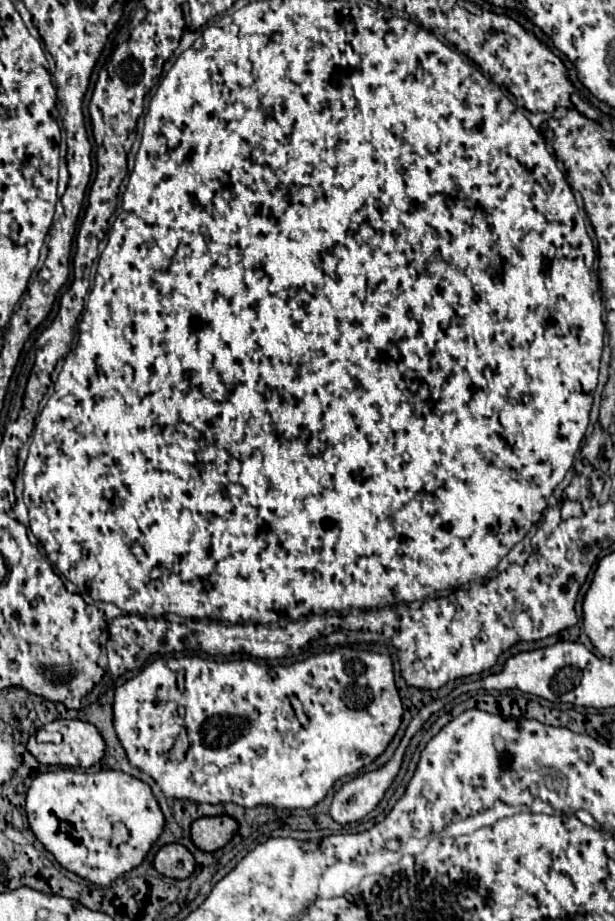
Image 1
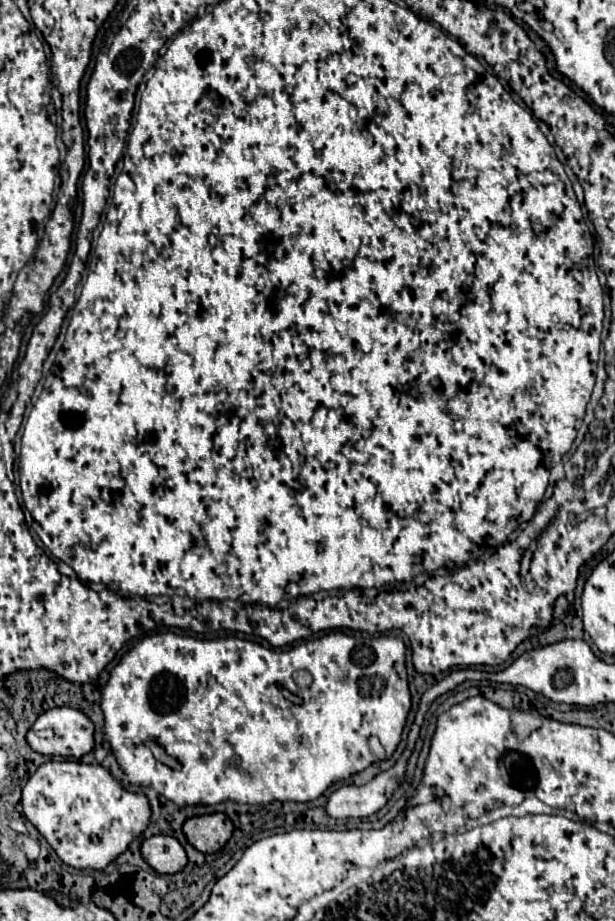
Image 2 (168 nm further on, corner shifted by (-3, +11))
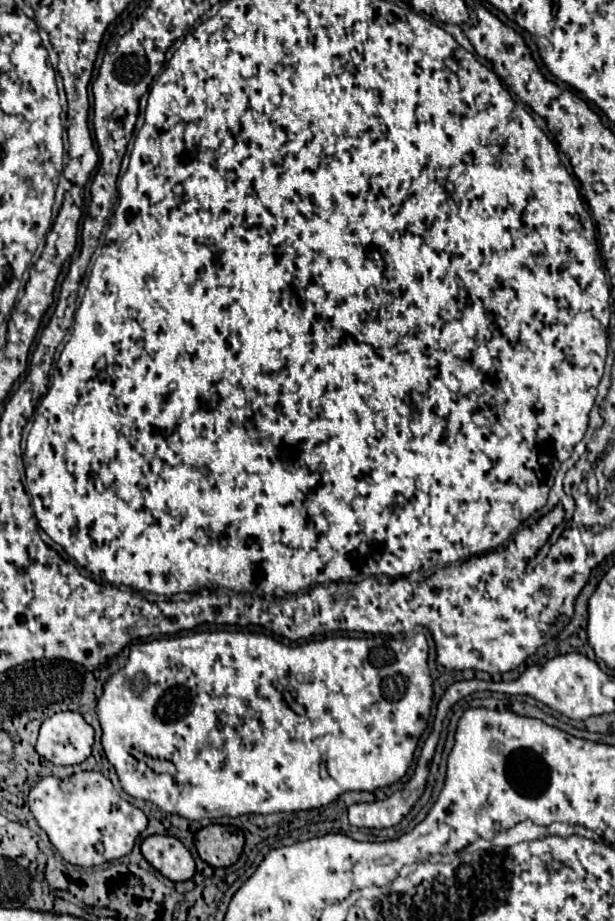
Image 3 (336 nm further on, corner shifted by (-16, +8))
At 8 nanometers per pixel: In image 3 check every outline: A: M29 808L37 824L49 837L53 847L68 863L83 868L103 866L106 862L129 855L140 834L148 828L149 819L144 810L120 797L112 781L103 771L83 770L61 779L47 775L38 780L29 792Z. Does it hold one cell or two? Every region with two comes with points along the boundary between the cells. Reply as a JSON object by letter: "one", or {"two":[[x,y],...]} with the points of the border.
{"A":"one"}

